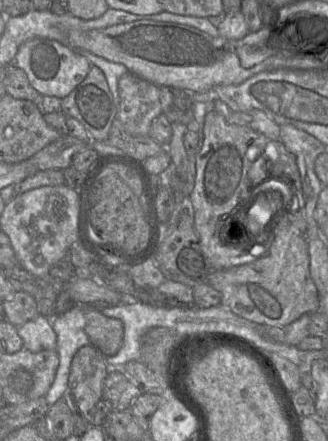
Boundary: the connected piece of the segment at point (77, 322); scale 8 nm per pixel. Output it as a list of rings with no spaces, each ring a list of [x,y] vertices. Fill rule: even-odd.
[[[74,304],[68,311],[49,319],[57,336],[56,352],[59,357],[55,379],[45,395],[47,403],[51,406],[63,397],[68,389],[70,365],[74,354],[79,348],[91,343],[84,331],[86,319],[81,306]]]

